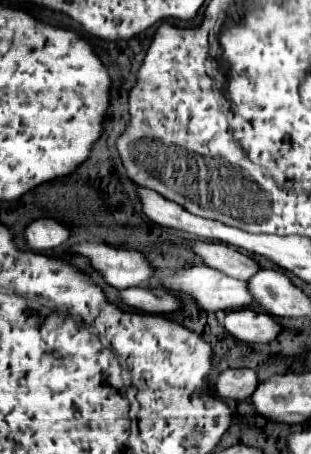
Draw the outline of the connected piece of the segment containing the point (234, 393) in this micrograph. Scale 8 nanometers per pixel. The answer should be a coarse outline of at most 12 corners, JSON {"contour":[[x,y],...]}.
{"contour":[[229,369],[217,377],[223,399],[243,401],[255,393],[253,369]]}

